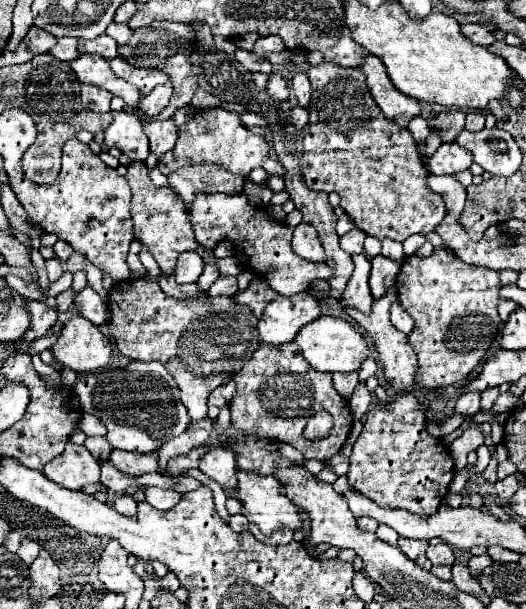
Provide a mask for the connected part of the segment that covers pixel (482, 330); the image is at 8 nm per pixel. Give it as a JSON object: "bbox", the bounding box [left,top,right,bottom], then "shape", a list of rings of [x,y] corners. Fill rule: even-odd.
{"bbox":[397,247,501,389],"shape":[[[435,247],[429,257],[407,257],[397,275],[397,297],[403,309],[413,317],[415,327],[409,333],[409,343],[417,355],[417,381],[427,389],[465,385],[471,371],[493,347],[499,333],[497,289],[501,287],[499,273],[463,263],[453,249]]]}

